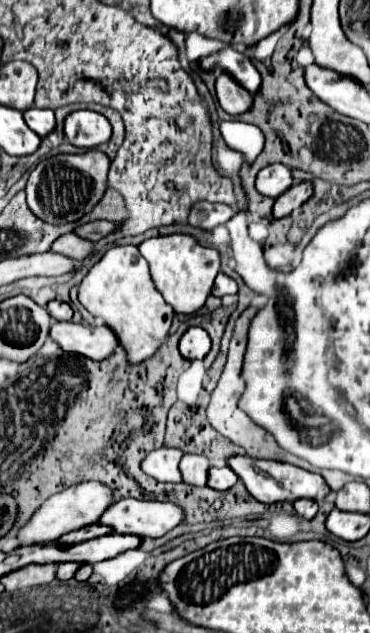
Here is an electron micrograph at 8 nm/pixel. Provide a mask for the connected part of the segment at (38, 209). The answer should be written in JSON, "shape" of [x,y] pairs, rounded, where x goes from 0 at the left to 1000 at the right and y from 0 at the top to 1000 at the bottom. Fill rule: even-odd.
{"shape":[[[238,237],[227,243],[151,243],[135,253],[114,253],[76,281],[70,313],[81,332],[135,354],[173,354],[232,341],[286,300],[297,253],[270,237]]]}

